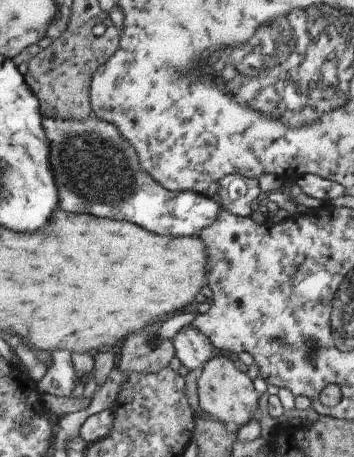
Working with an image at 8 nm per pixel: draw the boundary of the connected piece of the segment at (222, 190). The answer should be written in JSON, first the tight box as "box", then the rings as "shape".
{"box":[217,175,259,217],"shape":[[[229,175],[223,177],[217,195],[219,203],[223,203],[223,209],[233,213],[235,217],[249,217],[251,215],[251,203],[259,195],[257,179],[247,179],[241,175]]]}

